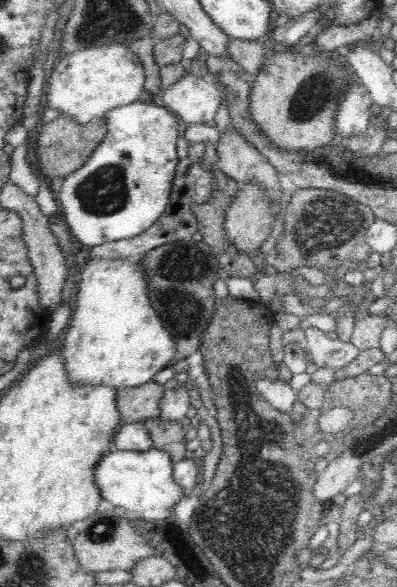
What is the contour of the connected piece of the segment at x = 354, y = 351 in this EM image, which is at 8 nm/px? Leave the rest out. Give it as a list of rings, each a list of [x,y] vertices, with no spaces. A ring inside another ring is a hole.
[[[317,327],[306,328],[305,340],[309,349],[308,360],[316,364],[316,368],[332,368],[332,372],[350,364],[361,353],[352,343],[336,340]]]

